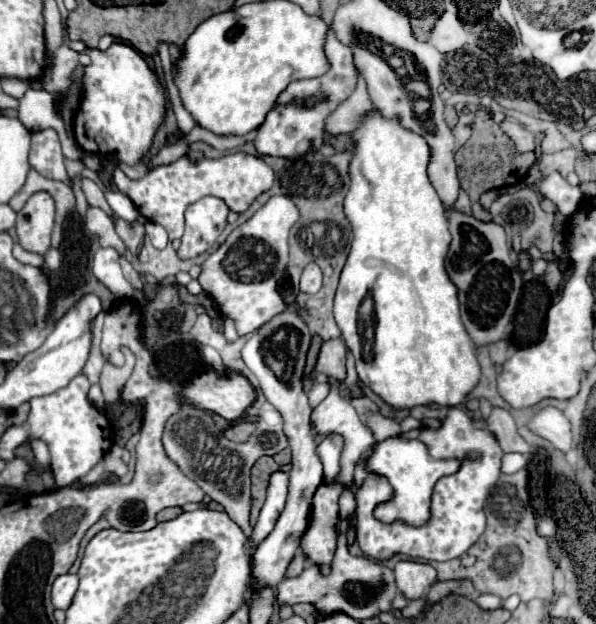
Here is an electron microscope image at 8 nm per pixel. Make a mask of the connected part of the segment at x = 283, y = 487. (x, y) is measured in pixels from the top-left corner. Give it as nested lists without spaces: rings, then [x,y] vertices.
[[[274,472],[270,478],[268,496],[266,496],[266,502],[260,510],[258,522],[254,524],[252,536],[246,540],[248,554],[252,554],[258,548],[258,544],[272,532],[276,520],[280,518],[280,512],[284,510],[286,494],[288,494],[288,474],[286,472]]]

